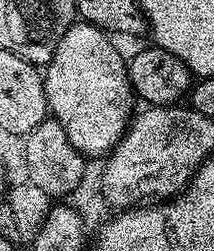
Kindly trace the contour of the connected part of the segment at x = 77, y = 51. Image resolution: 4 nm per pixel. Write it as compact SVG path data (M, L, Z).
M76 21L61 37L53 57L47 62L43 88L50 118L65 129L65 137L84 157L106 156L127 133L133 118L131 78L127 76L125 55L111 44L108 32L92 23Z

